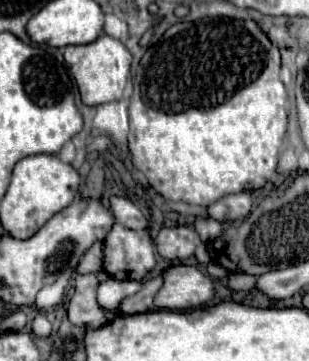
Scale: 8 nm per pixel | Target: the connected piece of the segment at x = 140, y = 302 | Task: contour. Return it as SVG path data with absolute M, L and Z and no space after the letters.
M155 276L151 278L149 282L143 284L143 288L133 294L133 296L127 296L119 302L119 308L117 310L105 310L105 316L107 316L107 324L111 324L115 318L119 316L131 316L131 314L141 314L141 312L149 312L153 308L153 298L159 290L159 286L163 284L161 276Z

